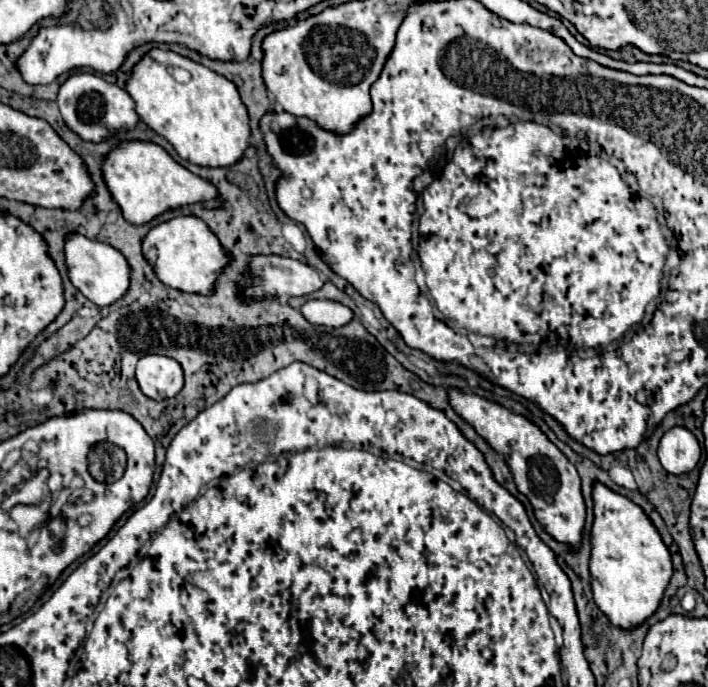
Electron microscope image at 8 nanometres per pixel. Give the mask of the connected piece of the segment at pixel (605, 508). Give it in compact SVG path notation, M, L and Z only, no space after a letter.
M603 484L593 488L595 520L591 528L591 588L593 600L609 622L623 630L635 630L655 614L669 586L673 566L667 546L643 510Z

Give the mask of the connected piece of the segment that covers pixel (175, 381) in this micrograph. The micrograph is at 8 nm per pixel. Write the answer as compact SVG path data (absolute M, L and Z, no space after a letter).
M157 354L143 356L137 362L137 382L147 398L167 400L181 390L183 370L173 358Z

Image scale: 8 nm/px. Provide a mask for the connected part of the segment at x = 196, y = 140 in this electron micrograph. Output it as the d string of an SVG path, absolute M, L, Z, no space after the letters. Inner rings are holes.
M153 48L131 68L125 90L137 104L137 116L159 136L167 138L183 160L215 168L231 166L231 162L237 162L239 154L243 154L249 138L247 110L235 86L203 64L171 50ZM169 68L187 70L191 80L183 84L177 82L169 74Z

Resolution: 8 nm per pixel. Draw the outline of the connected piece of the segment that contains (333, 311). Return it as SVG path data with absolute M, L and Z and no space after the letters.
M307 300L301 312L311 324L333 326L333 328L345 326L353 318L353 312L347 306L333 300Z

